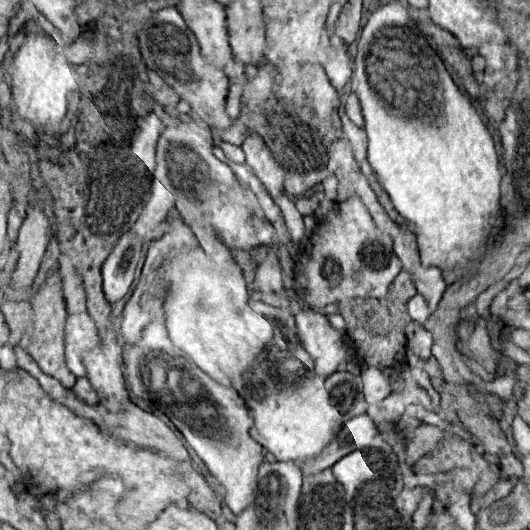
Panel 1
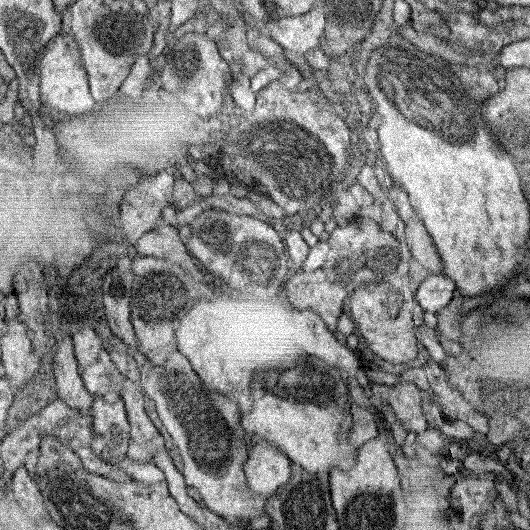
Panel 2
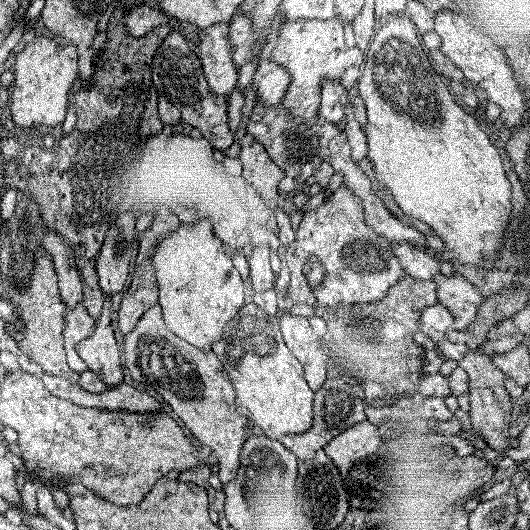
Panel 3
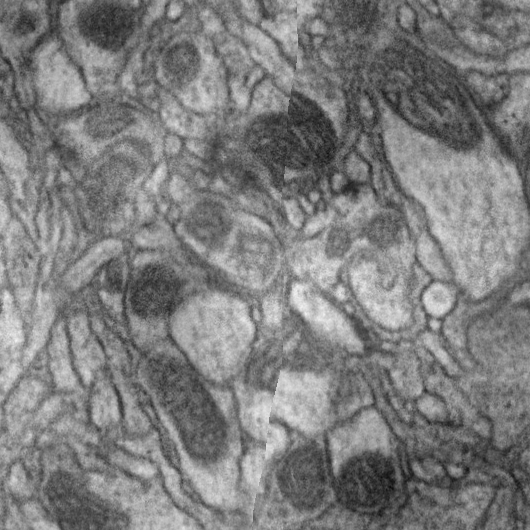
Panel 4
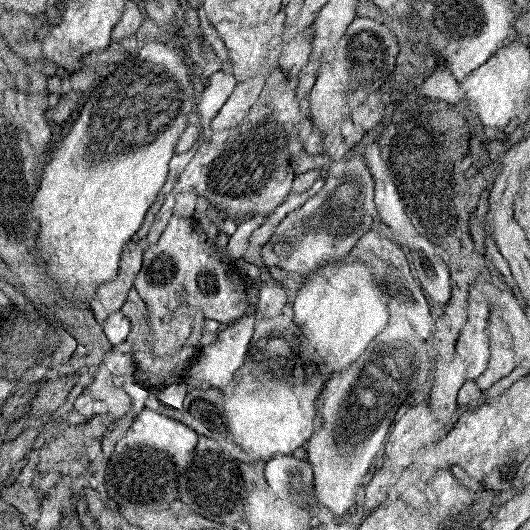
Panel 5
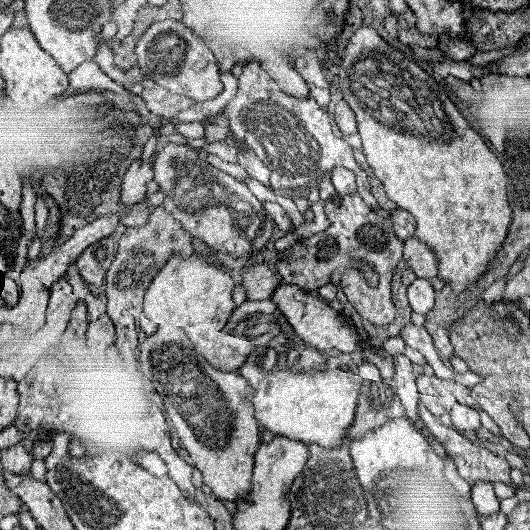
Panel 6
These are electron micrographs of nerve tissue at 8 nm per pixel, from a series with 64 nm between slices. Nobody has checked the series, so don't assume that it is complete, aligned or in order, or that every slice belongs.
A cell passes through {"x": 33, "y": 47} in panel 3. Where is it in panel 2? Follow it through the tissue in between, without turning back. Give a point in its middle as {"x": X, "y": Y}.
{"x": 66, "y": 84}

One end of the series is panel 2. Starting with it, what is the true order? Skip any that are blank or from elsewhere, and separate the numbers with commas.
2, 4, 6, 5, 1, 3

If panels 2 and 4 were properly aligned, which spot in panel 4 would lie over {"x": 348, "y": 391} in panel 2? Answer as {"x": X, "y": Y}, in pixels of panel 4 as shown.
{"x": 345, "y": 358}

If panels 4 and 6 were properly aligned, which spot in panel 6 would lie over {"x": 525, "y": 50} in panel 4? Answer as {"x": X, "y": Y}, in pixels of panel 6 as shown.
{"x": 502, "y": 56}

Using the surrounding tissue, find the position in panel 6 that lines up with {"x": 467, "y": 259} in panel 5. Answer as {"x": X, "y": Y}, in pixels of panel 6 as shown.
{"x": 57, "y": 241}

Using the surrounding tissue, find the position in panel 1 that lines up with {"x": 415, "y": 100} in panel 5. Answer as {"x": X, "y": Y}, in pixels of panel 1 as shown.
{"x": 112, "y": 71}

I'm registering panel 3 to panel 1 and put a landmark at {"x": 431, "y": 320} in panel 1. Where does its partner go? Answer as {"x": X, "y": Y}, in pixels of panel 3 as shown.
{"x": 462, "y": 332}

